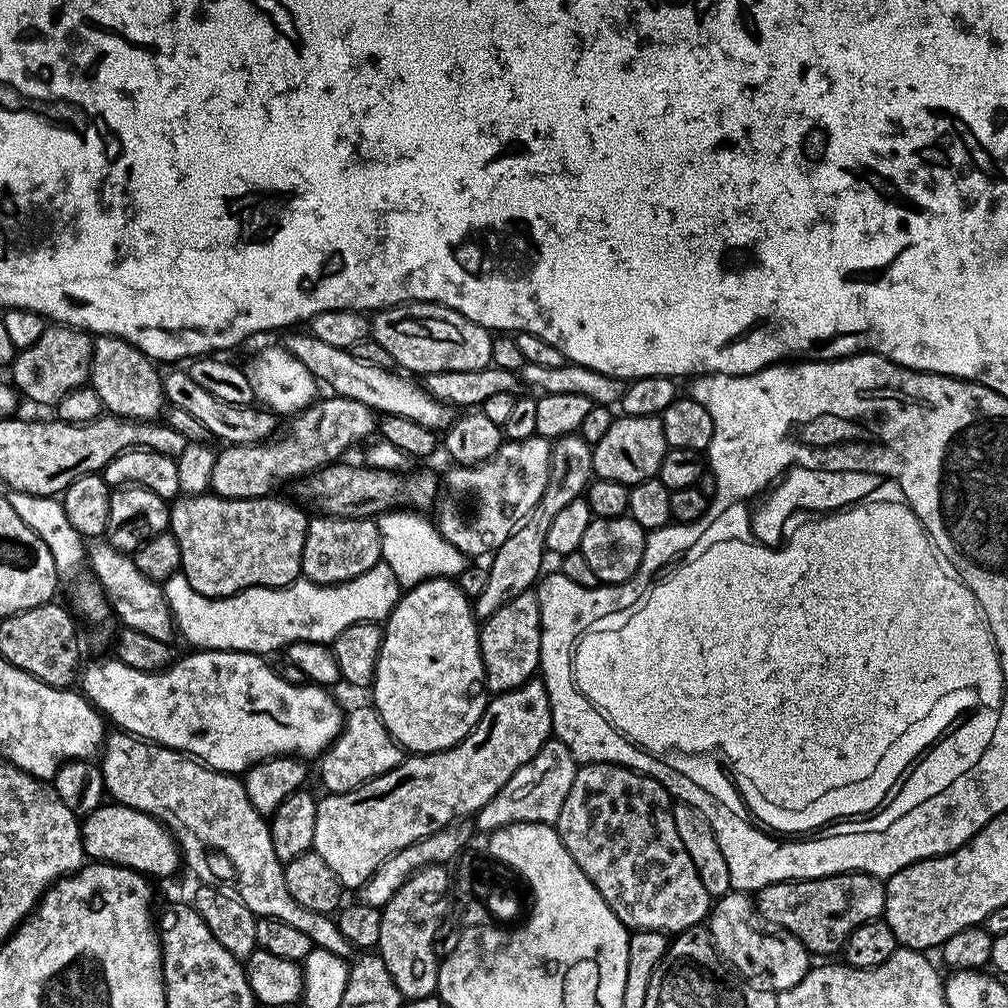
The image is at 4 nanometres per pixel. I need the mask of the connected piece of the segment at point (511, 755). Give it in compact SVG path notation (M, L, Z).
M533 678L520 688L493 695L484 705L482 718L470 730L461 744L441 752L409 755L394 770L373 780L367 780L349 792L330 792L321 795L316 801L318 818L314 821L314 842L312 847L334 870L345 889L358 890L382 866L390 854L418 842L424 836L433 836L438 830L455 825L457 822L475 817L491 802L494 794L510 782L514 770L518 770L553 735L552 707L543 679Z

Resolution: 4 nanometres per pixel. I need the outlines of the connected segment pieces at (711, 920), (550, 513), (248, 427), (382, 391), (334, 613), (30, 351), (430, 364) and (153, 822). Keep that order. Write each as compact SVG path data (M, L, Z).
M729 890L719 897L711 905L706 927L712 936L712 944L724 961L745 977L764 976L763 983L775 993L790 990L790 986L802 982L808 973L810 954L802 942L782 926L768 922L756 908L751 895Z
M579 434L560 436L556 440L551 441L551 445L550 474L546 478L546 490L542 490L542 498L538 498L534 510L530 510L530 514L525 518L524 523L518 525L510 534L510 538L506 538L506 542L502 542L502 546L491 553L490 561L492 560L492 564L489 563L487 565L486 590L482 590L482 594L474 597L474 615L477 621L483 622L488 620L506 602L510 602L510 598L518 598L518 594L529 591L541 579L542 571L540 572L540 567L544 564L544 556L546 557L544 543L546 542L546 530L550 530L550 522L554 522L555 516L568 503L581 499L587 493L588 485L594 479L592 471L593 445L588 444Z
M183 367L173 368L176 368L173 372L165 371L162 376L165 401L171 406L186 410L187 414L196 418L209 431L212 438L224 440L220 442L225 445L259 444L277 431L277 417L273 413L260 406L222 402L222 398L214 398L214 394L198 386L198 382L194 382L194 378L190 378L190 374Z
M292 330L285 335L289 336L282 340L283 348L291 356L298 358L298 362L302 362L302 366L306 366L306 370L310 370L313 378L323 387L325 384L329 393L362 402L362 406L371 408L377 414L410 418L410 422L418 422L433 430L447 430L452 424L454 410L448 404L434 399L424 389L423 383L416 381L415 384L411 375L378 366L365 366L363 362L358 362L358 358L354 358L351 350L321 342L319 338L312 336L311 331L296 331L300 330Z
M384 563L374 565L366 574L358 574L358 578L347 580L344 584L315 584L313 580L299 579L284 588L247 588L236 592L233 596L213 598L198 594L190 586L190 582L177 574L163 581L164 596L172 611L174 628L193 645L196 650L211 650L213 652L255 652L269 654L284 650L292 643L308 642L331 645L332 641L346 630L346 626L355 624L371 624L383 622L400 601L402 589L394 578L390 566Z
M53 323L45 327L42 338L38 338L34 346L19 349L10 365L10 380L17 393L36 404L54 406L66 398L70 390L85 387L92 374L92 341L93 337L89 333L69 328L66 324Z
M409 302L379 309L371 317L370 336L390 353L397 366L412 374L482 370L492 363L493 333L442 304Z
M105 802L98 805L80 820L80 837L89 861L116 864L119 868L143 872L149 878L172 876L176 867L182 864L180 849L172 839L172 833L150 814L125 804Z

